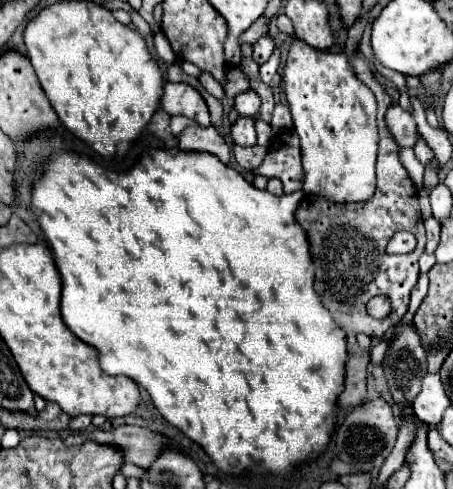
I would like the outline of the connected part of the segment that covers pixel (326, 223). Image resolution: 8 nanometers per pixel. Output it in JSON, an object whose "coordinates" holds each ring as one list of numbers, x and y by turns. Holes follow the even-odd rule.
{"coordinates":[[354,57,352,59,354,71,358,75,358,79,362,83,366,83,378,101,378,129,380,129,380,149,378,149,378,189,374,193,374,197,364,203,364,205,350,205,352,215,346,215,346,207,344,205,336,205,336,203,328,203,322,197,316,195,306,195,298,209,296,209,296,221,300,223,300,227,306,231,308,241,310,241,310,253,312,253,312,267,314,267,314,289,322,299,322,305,332,313,332,319,338,323,338,327,346,333,346,341,348,341,348,361,346,361,346,381,344,381,344,391,338,397,338,409,354,409,358,407,364,399,366,399,366,371,368,371,368,363,370,363,370,355,364,353,358,343,356,343,356,335,358,333,366,333,370,337,382,337,390,327,394,327,404,313,408,311,408,303,410,303,410,291,414,289,416,281,418,281,418,257,424,251,426,245,426,235,424,235,424,223,420,217,420,205,418,205,418,197,416,197,416,187,410,181,406,169,402,167,402,163,398,161,398,145,392,139,392,135,386,129,384,123,384,113,390,107,390,97,386,95,386,91,378,85,378,81,372,77,372,71,368,69,368,65],[396,231,410,231,414,233,414,237,418,239,418,245,412,253,408,255,388,255,386,253,386,243,392,239,392,235],[374,295,384,295,392,301,392,313,386,319,372,319,366,311,366,301]]}

